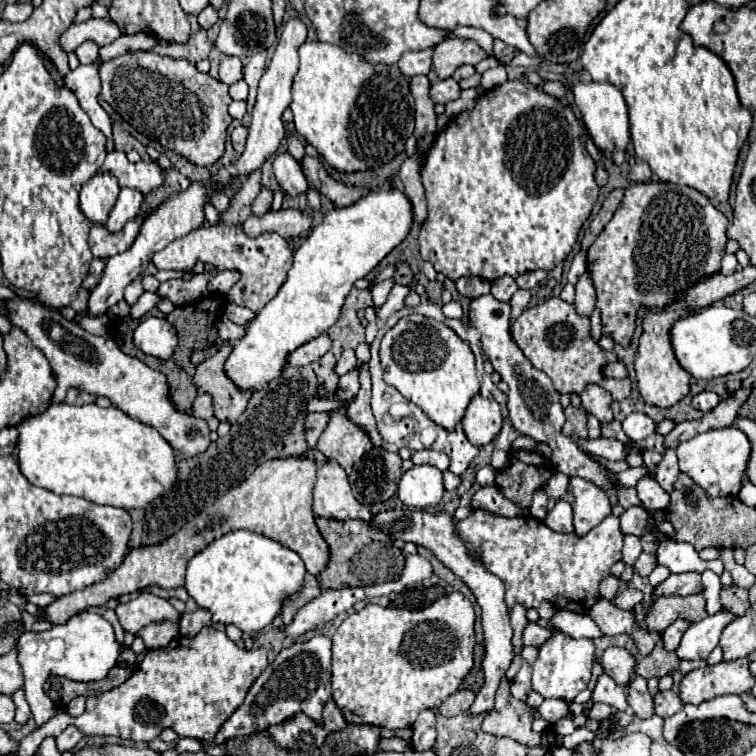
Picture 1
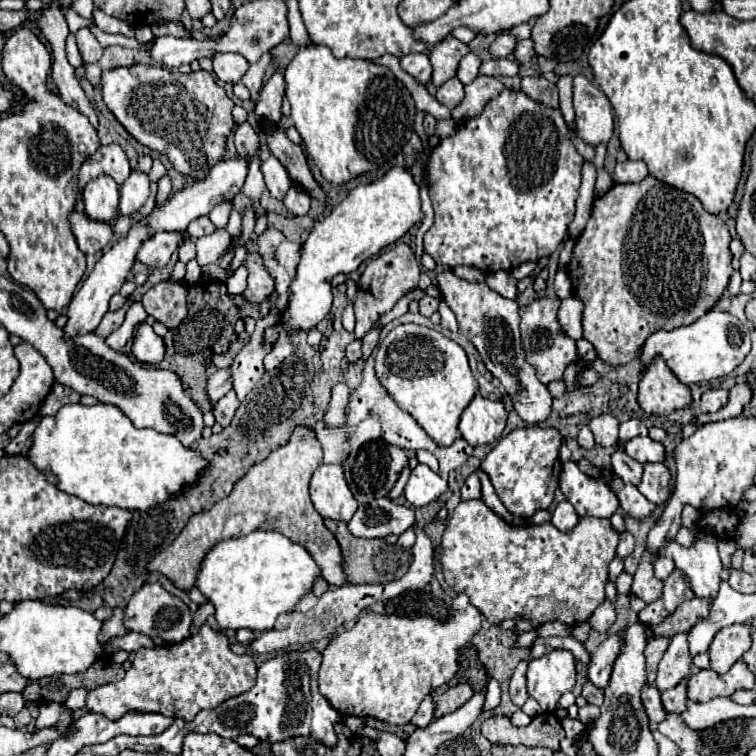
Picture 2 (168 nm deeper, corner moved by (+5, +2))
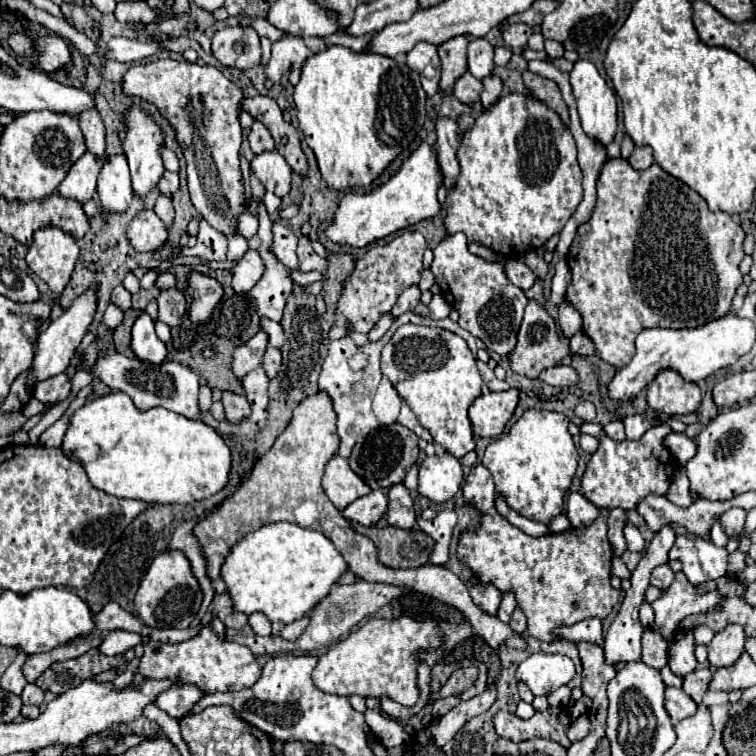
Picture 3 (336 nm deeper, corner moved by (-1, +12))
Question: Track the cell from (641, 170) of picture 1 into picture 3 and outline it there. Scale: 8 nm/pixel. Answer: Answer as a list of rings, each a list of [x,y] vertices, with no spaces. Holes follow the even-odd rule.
[[[650,146],[636,148],[636,150],[630,154],[628,162],[630,162],[632,168],[636,168],[636,170],[646,170],[646,168],[654,162],[654,158],[652,158],[652,148],[650,148]]]

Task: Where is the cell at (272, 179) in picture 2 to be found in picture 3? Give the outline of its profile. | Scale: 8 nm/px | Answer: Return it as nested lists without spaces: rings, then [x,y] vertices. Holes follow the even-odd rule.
[[[262,152],[254,156],[250,162],[254,176],[264,184],[268,192],[274,192],[276,196],[286,196],[290,192],[290,174],[292,168],[288,168],[288,162],[280,152]]]

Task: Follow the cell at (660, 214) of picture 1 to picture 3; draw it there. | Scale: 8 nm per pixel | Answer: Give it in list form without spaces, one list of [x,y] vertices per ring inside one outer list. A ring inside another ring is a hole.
[[[608,158],[602,166],[602,172],[598,176],[598,192],[596,192],[596,206],[592,210],[592,216],[578,226],[576,238],[570,246],[570,252],[566,256],[566,262],[572,272],[572,282],[566,288],[566,302],[572,304],[580,316],[582,316],[582,332],[594,342],[596,354],[608,362],[614,368],[624,368],[634,356],[634,340],[644,328],[698,328],[700,324],[706,324],[708,320],[716,320],[720,316],[726,316],[732,306],[732,298],[736,294],[736,288],[742,284],[742,272],[738,270],[738,264],[744,258],[742,252],[742,242],[744,242],[744,230],[726,212],[710,212],[706,202],[692,190],[688,188],[682,180],[670,176],[664,172],[658,164],[652,164],[646,170],[634,170],[626,158]]]

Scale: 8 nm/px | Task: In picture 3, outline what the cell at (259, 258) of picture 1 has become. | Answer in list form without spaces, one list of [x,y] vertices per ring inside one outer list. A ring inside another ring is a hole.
[[[142,210],[132,218],[126,238],[134,250],[152,252],[168,240],[168,230],[154,210]]]

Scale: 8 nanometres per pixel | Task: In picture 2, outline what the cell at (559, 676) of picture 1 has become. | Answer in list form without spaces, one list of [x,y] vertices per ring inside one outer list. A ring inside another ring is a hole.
[[[552,650],[542,658],[534,658],[526,672],[528,694],[538,700],[544,712],[554,712],[562,694],[576,684],[576,658],[570,650]]]

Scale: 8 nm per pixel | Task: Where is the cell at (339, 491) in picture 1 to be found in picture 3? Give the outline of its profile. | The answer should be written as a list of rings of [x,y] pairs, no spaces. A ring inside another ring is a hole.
[[[334,456],[326,464],[322,476],[322,488],[338,510],[344,510],[356,498],[370,494],[368,484],[364,484],[364,480],[360,480],[360,476],[352,472],[348,460],[342,456]]]

